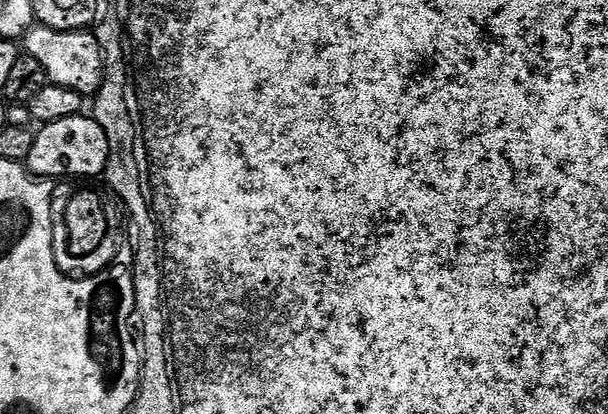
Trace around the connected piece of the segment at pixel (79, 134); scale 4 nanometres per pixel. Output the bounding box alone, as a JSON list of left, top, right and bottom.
[25,113,110,179]

